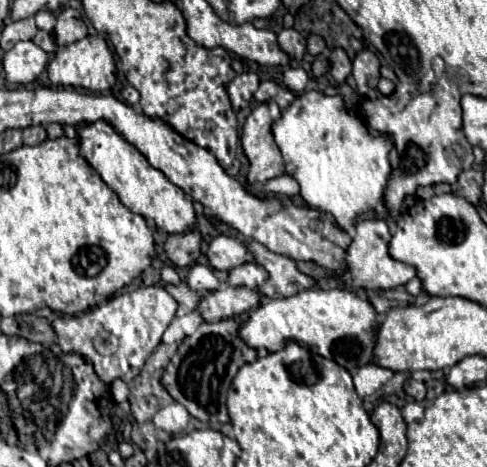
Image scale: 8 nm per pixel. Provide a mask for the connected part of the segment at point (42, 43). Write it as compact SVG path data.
M37 32L35 38L33 38L33 42L35 42L39 48L43 48L47 54L57 52L57 44L55 44L55 40L53 40L53 36L51 36L49 32Z

